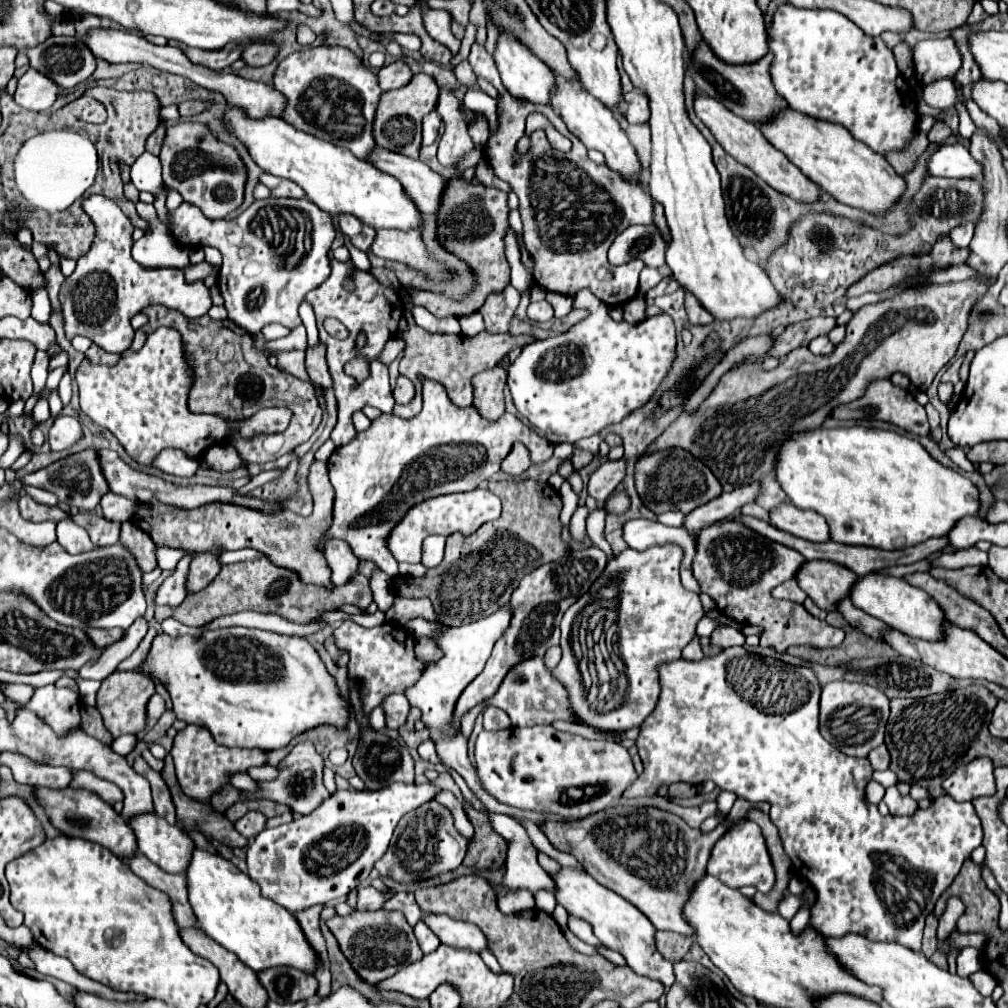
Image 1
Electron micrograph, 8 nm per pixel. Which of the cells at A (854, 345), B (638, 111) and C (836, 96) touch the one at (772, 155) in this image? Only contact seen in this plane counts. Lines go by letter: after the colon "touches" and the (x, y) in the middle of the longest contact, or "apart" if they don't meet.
A: apart
B: apart
C: apart

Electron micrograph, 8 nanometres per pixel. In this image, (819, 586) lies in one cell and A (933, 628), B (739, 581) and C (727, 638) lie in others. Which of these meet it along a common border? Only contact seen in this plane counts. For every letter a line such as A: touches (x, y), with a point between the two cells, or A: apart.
A: touches (852, 586)
B: touches (798, 567)
C: apart

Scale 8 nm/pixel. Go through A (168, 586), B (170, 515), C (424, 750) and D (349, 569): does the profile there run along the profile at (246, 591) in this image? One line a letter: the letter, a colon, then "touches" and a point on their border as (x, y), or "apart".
A: touches (171, 605)
B: touches (297, 573)
C: apart
D: touches (347, 581)

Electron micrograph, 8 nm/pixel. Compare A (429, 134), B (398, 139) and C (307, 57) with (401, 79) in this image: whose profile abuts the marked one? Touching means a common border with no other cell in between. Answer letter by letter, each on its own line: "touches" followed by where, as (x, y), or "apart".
A: apart
B: touches (399, 87)
C: touches (378, 82)

